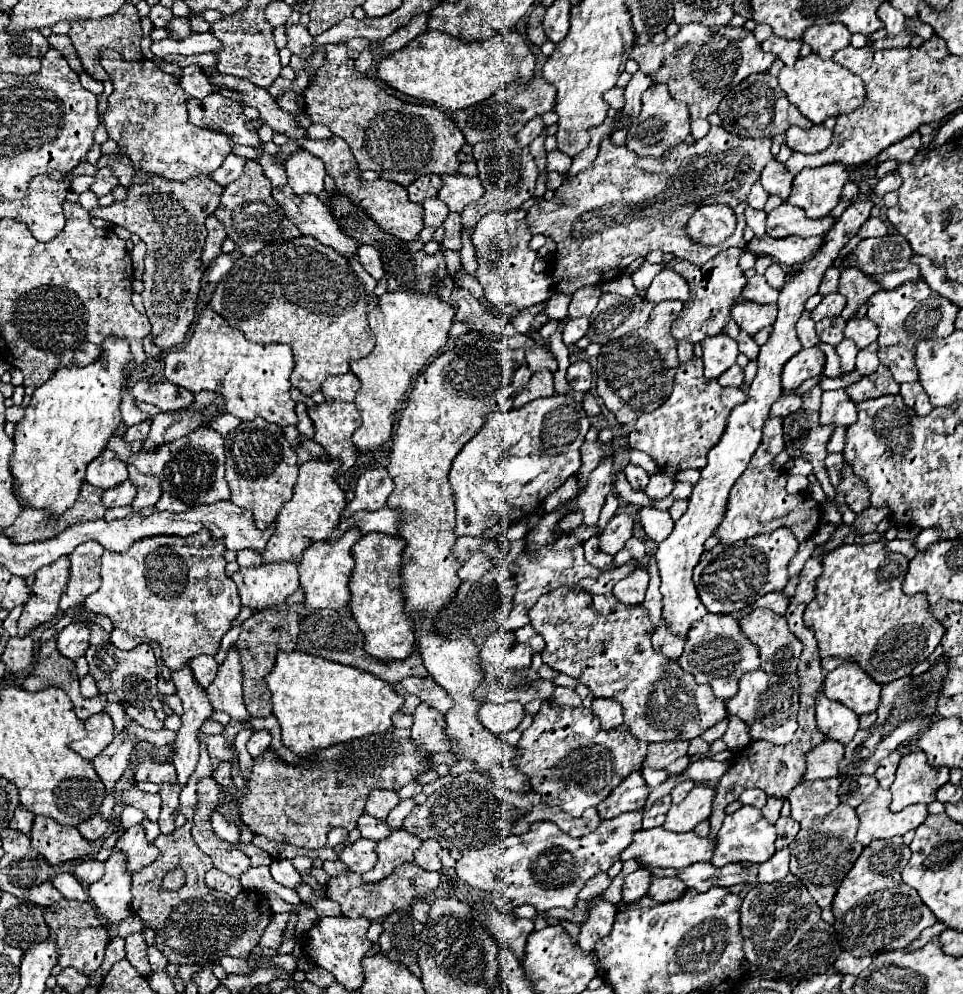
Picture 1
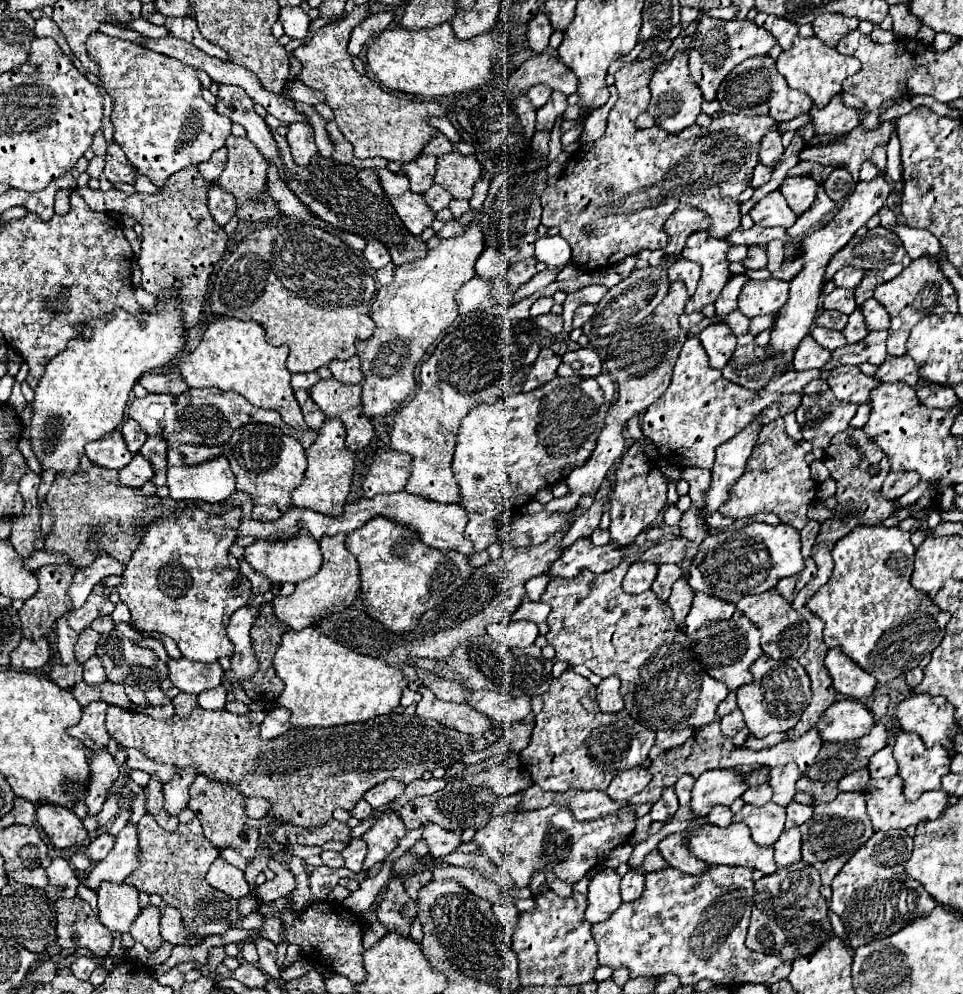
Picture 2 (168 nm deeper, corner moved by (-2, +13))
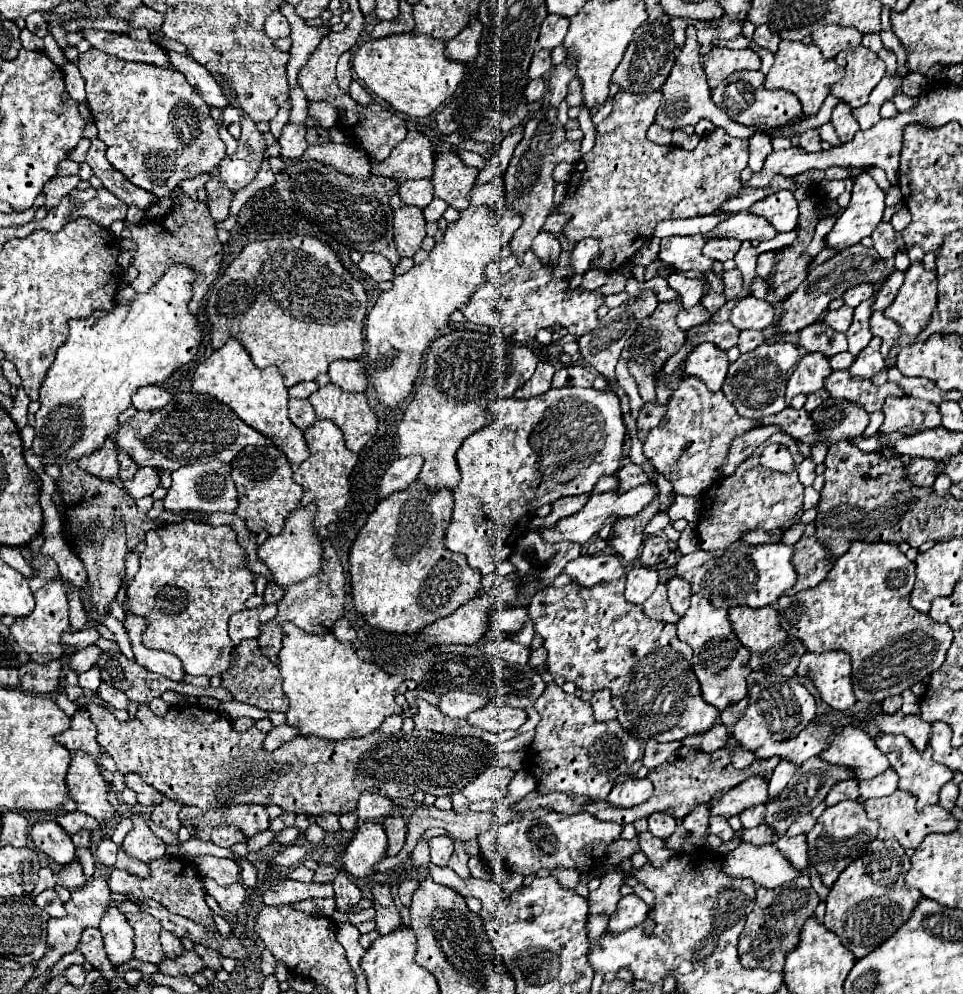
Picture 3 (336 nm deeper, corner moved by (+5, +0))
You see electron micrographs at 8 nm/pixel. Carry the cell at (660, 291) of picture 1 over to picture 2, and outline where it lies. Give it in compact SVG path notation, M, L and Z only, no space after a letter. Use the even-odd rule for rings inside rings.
M679 258L677 262L673 262L673 264L669 266L669 282L675 282L675 280L685 282L689 296L691 296L691 294L695 292L695 288L697 288L699 274L701 274L699 264L689 262L689 260L685 260L685 258Z

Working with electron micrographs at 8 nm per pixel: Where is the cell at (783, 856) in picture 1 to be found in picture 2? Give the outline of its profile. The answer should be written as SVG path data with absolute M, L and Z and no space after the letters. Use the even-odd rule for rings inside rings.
M799 828L785 830L775 842L775 864L777 868L785 868L787 864L801 860L801 834Z

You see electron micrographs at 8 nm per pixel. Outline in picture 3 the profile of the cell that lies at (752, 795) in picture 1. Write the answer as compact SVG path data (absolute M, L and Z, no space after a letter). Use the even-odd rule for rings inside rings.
M756 805L756 807L748 807L746 811L740 813L740 821L742 821L742 829L752 829L756 825L760 825L764 821L764 805Z

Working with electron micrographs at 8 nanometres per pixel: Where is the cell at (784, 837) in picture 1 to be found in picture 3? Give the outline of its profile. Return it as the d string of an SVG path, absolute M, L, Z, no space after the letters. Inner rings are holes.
M800 815L800 817L794 819L794 823L790 825L790 829L788 829L786 835L792 835L794 837L794 835L808 833L814 825L816 825L816 817L812 817L812 815Z

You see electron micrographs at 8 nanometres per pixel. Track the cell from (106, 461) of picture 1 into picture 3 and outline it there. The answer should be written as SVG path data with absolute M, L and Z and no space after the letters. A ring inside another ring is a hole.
M106 439L96 453L90 453L88 457L80 459L78 467L98 479L116 479L118 477L116 443L112 439Z

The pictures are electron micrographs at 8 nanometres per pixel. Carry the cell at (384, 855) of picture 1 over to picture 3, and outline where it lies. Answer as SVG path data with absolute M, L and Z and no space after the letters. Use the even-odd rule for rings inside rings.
M362 823L340 853L342 867L354 877L368 877L372 867L386 857L386 833L380 823Z

